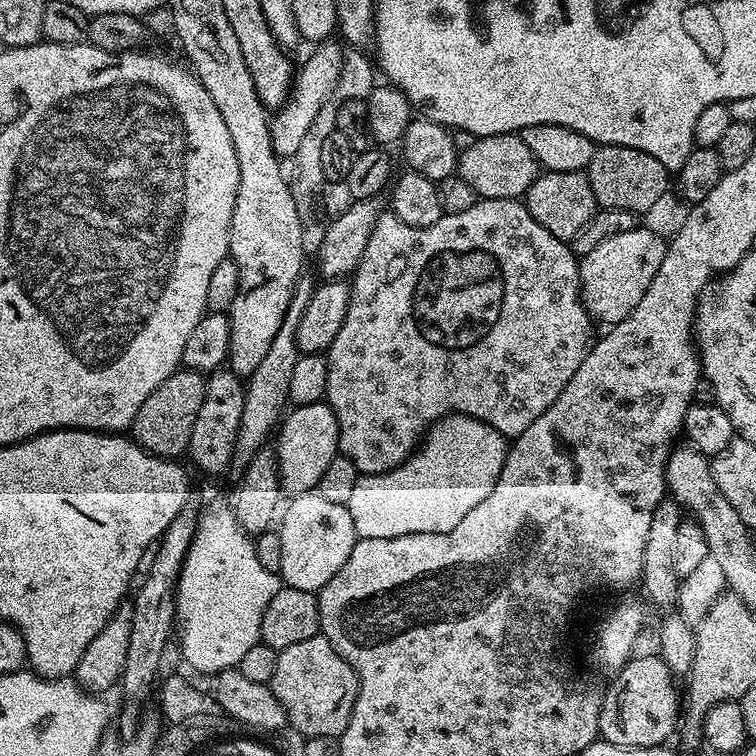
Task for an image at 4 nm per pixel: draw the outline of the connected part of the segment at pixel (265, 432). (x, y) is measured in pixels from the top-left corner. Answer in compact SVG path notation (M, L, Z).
M308 274L301 275L296 283L296 289L290 300L290 306L286 310L286 318L282 320L282 326L278 328L278 334L274 334L274 342L270 342L270 350L266 350L262 362L258 362L258 370L247 377L244 390L244 406L242 408L242 426L238 430L236 439L235 463L245 466L254 458L254 454L269 443L268 435L279 429L289 407L290 378L294 375L294 362L298 362L301 350L296 341L298 326L302 322L302 314L306 314L306 308L310 306L310 300L314 291L314 283Z

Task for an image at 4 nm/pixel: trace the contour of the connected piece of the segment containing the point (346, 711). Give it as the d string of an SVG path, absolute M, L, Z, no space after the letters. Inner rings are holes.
M322 634L306 638L306 642L294 642L294 646L279 649L278 667L271 682L274 698L286 710L288 724L301 732L301 737L340 737L352 717L360 683L354 670L330 646Z

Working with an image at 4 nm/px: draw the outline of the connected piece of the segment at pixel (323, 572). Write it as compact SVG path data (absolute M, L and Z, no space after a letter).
M315 490L301 492L291 499L292 505L283 509L278 524L282 538L282 566L278 575L287 587L316 594L346 566L350 550L354 550L358 539L354 518L350 518L346 504L329 502Z

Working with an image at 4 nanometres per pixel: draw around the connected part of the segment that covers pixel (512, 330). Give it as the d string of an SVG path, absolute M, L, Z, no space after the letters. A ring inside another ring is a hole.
M480 198L477 199L474 206L470 206L470 210L462 210L458 214L445 214L440 217L438 222L434 222L434 226L426 226L425 228L406 226L406 222L402 222L391 214L380 216L374 226L374 230L370 234L370 242L366 242L366 254L362 254L362 262L356 267L356 271L351 277L350 287L352 294L350 296L350 306L346 312L346 322L342 326L342 330L338 332L338 338L334 338L334 342L329 346L326 353L328 361L328 394L326 402L331 406L338 418L339 455L350 458L350 462L354 462L357 472L365 476L382 476L384 473L394 470L398 465L405 464L413 452L416 451L428 429L434 424L439 424L446 416L469 416L475 420L486 422L494 430L501 432L506 438L520 436L522 430L526 430L526 426L530 426L530 422L534 422L534 418L542 418L542 414L546 414L546 410L550 410L554 398L558 398L558 394L562 394L562 390L566 390L566 382L570 382L570 378L574 378L574 370L578 370L578 366L582 366L582 362L586 358L588 349L594 340L594 335L592 336L594 321L585 310L584 301L580 299L580 266L576 253L572 251L565 241L554 238L554 234L550 234L550 230L546 230L546 226L542 226L542 222L538 222L532 217L528 205L519 199L485 200Z

